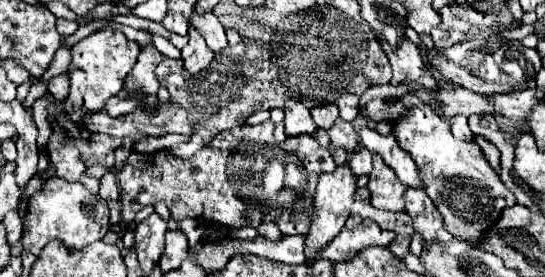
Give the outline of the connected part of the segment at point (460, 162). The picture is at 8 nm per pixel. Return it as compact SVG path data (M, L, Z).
M405 94L401 104L405 106L405 114L389 122L393 126L397 144L417 162L425 180L425 192L445 218L445 230L459 240L477 242L483 232L499 218L501 210L515 204L513 192L501 182L499 174L487 166L481 148L477 144L459 142L431 106L427 106L415 94Z

